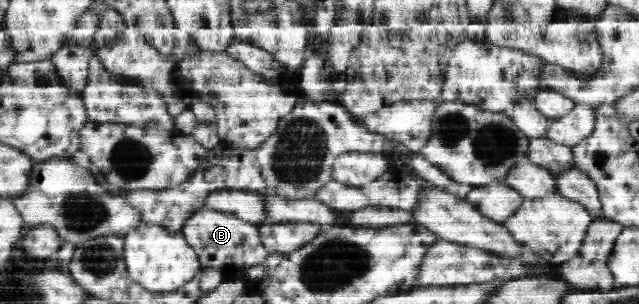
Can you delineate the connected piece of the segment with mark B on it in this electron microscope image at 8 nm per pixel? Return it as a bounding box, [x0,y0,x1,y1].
[182,208,270,278]

